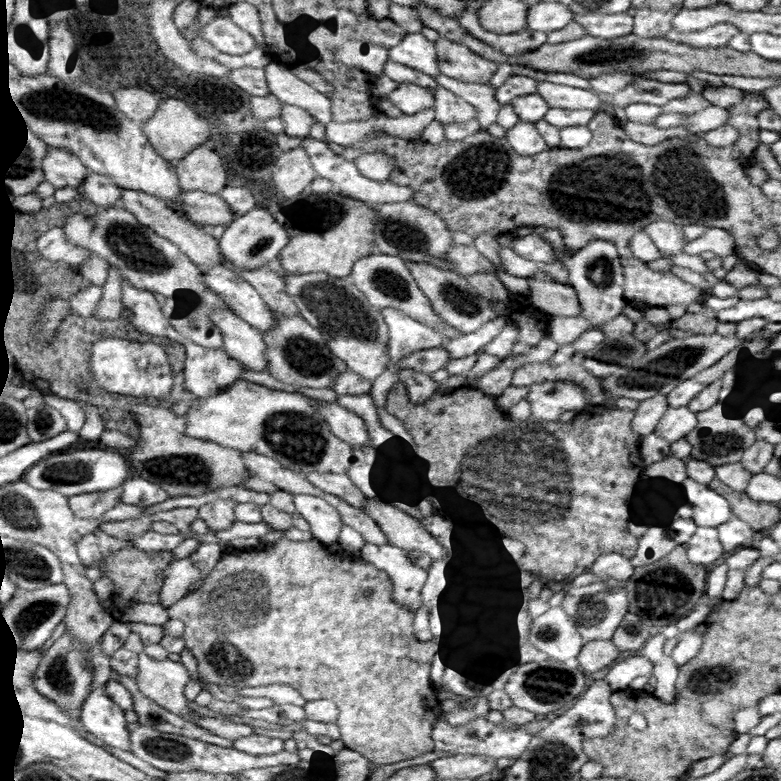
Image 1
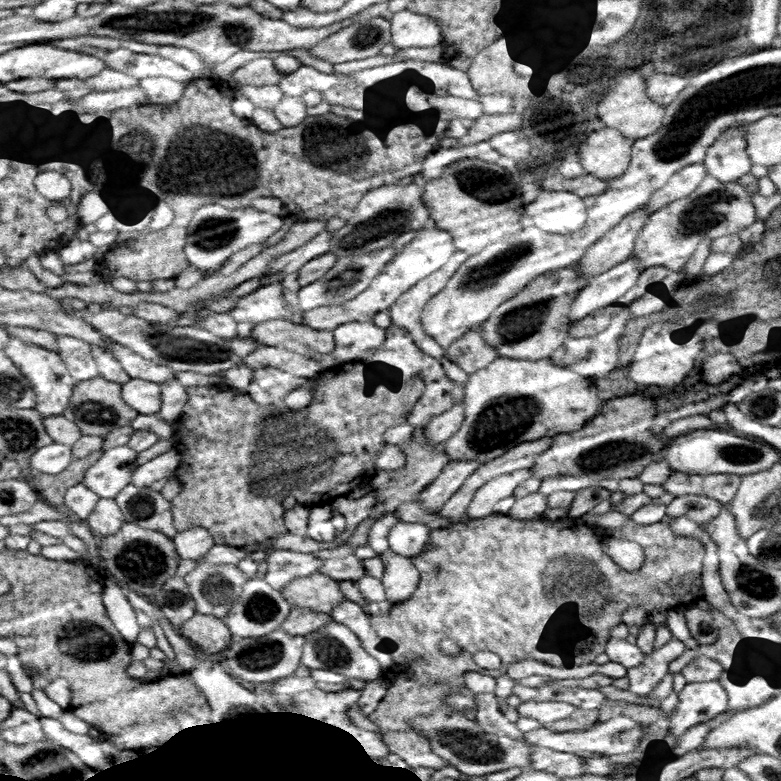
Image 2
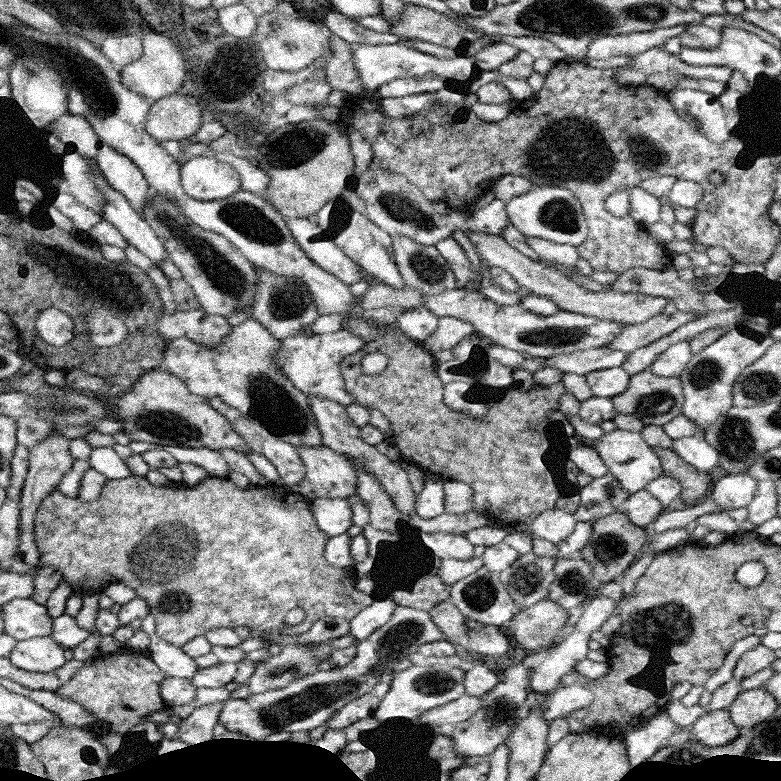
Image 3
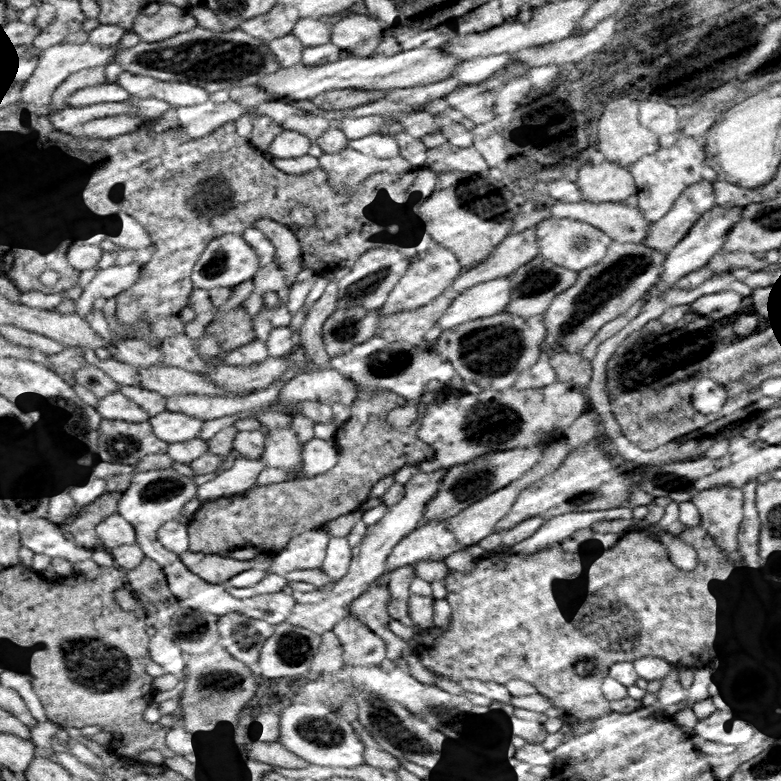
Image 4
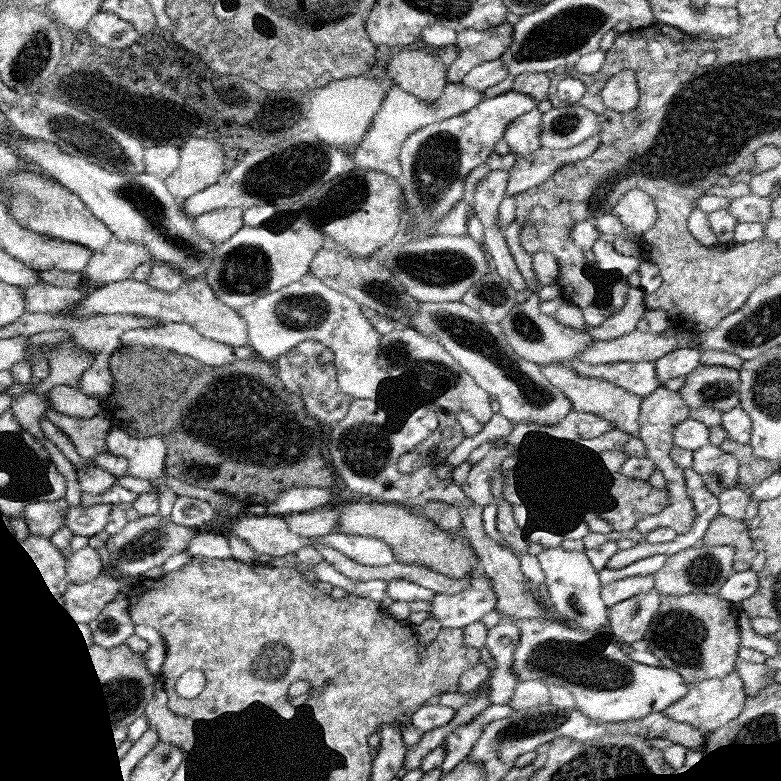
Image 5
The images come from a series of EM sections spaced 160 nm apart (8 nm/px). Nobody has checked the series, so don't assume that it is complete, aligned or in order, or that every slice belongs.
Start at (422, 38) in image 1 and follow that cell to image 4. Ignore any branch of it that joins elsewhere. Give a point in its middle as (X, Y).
(555, 21)

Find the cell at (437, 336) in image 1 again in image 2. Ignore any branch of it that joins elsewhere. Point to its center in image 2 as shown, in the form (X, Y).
(405, 313)

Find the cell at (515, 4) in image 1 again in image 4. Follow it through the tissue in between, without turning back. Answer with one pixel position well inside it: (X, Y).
(357, 37)

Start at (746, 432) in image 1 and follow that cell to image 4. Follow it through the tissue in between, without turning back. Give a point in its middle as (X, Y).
(120, 442)

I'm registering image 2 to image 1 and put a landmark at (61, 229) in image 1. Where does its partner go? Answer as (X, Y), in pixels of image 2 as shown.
(752, 210)

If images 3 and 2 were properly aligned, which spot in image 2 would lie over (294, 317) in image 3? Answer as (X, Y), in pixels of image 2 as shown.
(468, 349)

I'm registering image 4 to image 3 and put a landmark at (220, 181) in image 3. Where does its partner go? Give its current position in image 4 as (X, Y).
(563, 242)

